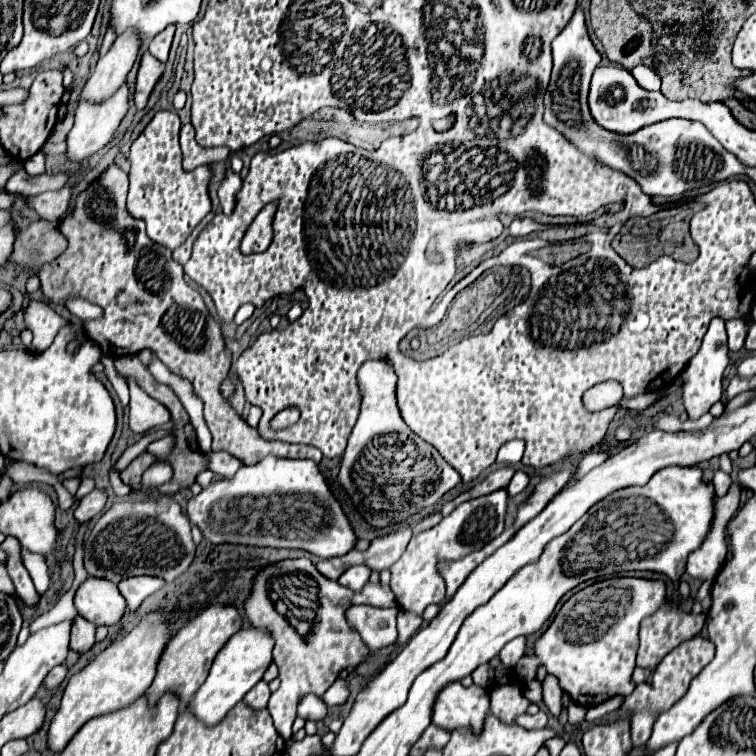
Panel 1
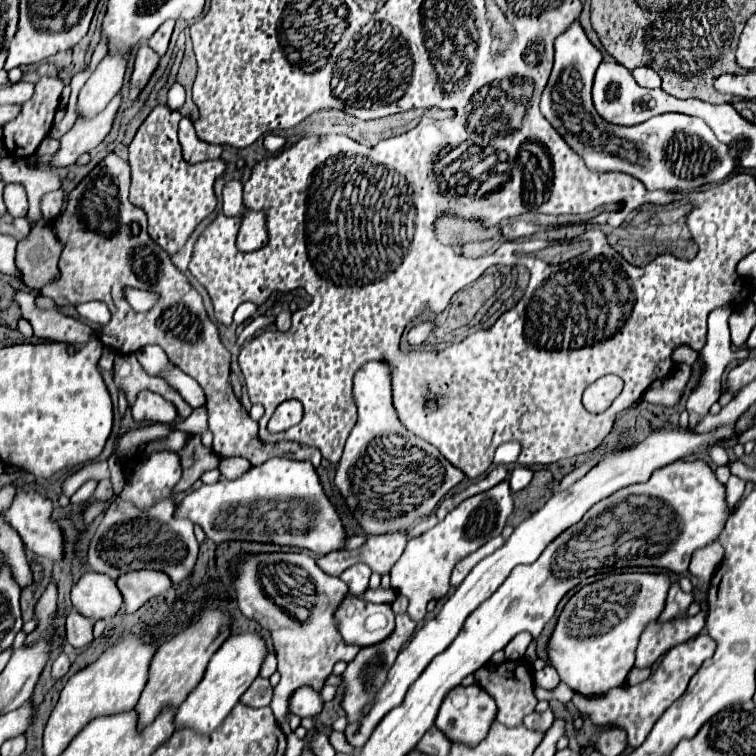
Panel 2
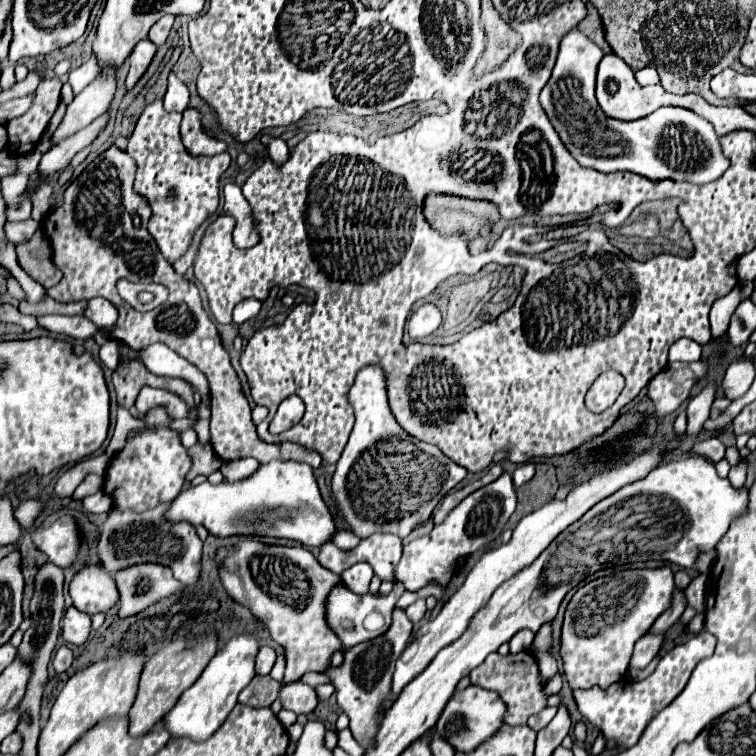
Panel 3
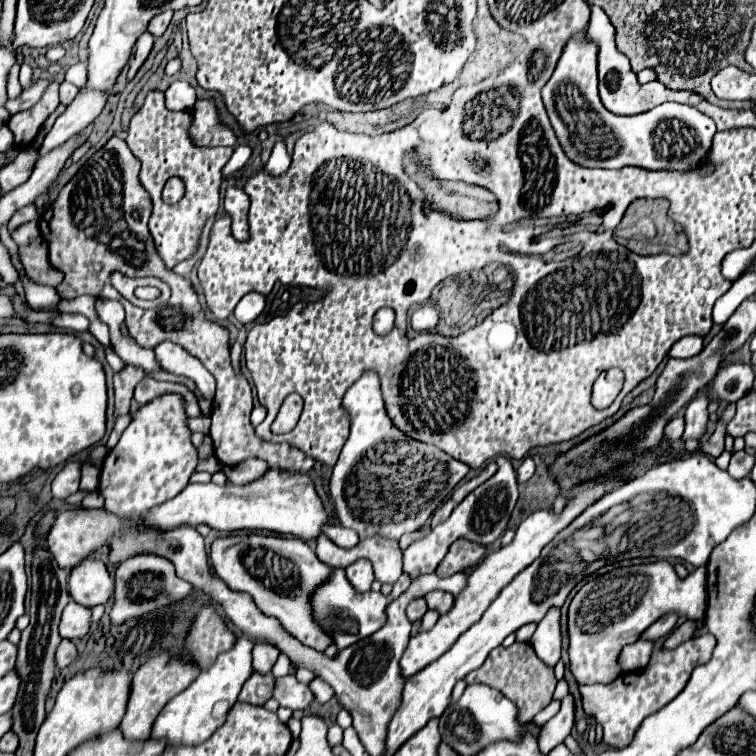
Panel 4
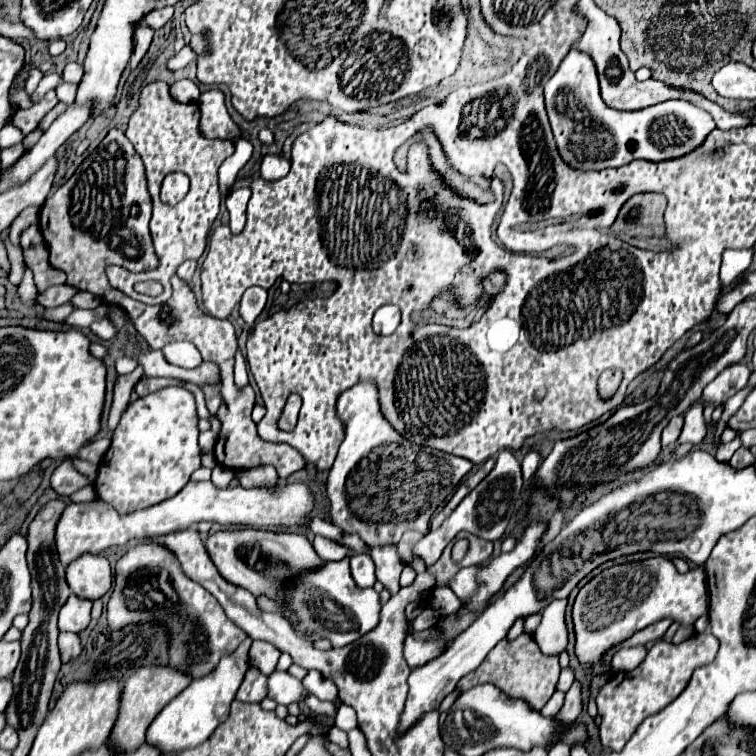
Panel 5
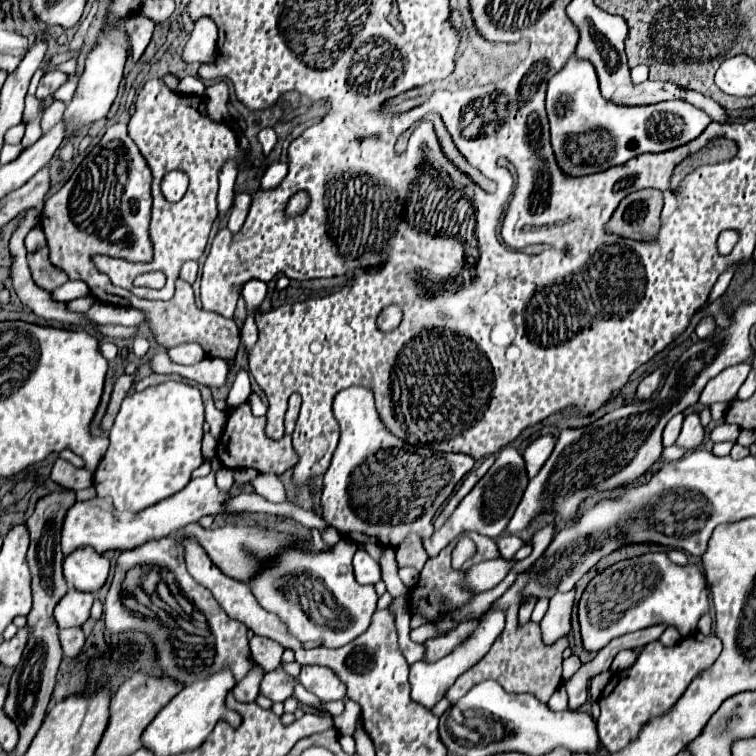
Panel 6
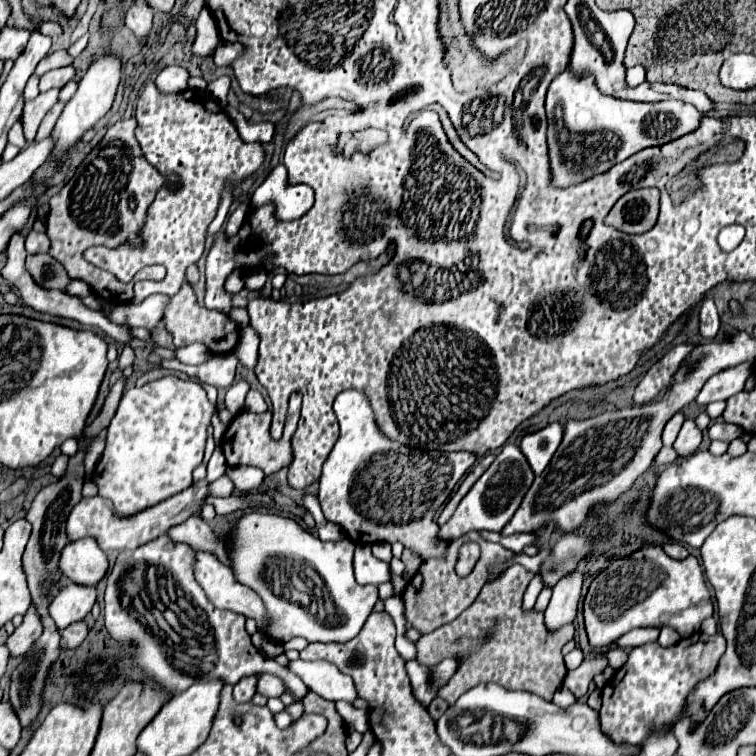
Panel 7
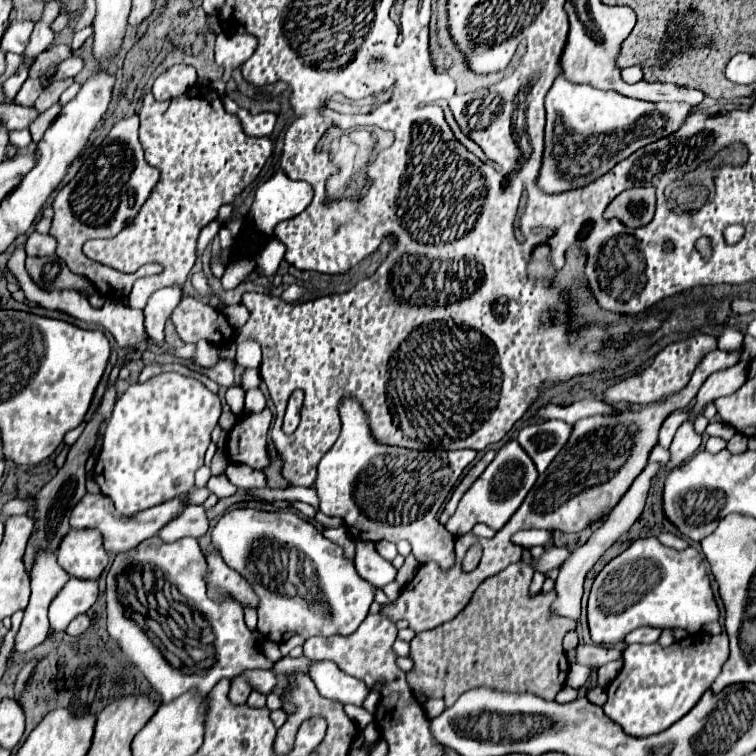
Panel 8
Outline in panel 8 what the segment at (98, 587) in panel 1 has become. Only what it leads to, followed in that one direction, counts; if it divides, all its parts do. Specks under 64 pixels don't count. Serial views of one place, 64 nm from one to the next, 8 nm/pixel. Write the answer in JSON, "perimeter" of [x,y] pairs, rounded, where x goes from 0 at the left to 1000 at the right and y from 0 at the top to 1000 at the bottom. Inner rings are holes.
{"perimeter":[[[93,701],[74,733],[90,762],[106,767],[130,767],[143,749],[143,733],[127,701]]]}

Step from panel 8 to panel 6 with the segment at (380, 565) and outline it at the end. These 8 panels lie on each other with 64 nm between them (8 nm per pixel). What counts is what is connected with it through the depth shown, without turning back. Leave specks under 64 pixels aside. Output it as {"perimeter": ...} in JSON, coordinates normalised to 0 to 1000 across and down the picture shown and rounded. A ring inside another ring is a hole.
{"perimeter":[[[474,728],[468,733],[468,762],[474,772],[497,772],[503,767],[503,749],[495,738],[489,738],[481,728]]]}

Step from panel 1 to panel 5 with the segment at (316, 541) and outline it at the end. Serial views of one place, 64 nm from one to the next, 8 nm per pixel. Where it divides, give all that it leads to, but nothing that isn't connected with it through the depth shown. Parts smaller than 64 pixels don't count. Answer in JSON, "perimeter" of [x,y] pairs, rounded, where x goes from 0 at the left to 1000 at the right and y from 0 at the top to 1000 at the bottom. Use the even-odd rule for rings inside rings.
{"perimeter":[[[249,638],[233,656],[222,659],[220,664],[204,667],[198,672],[175,677],[169,683],[159,683],[140,667],[138,661],[124,661],[114,667],[93,667],[82,677],[74,693],[74,730],[79,743],[90,749],[108,733],[130,733],[146,722],[167,722],[175,712],[201,712],[217,709],[233,701],[251,698],[262,690],[286,690],[294,696],[331,696],[331,698],[405,698],[407,688],[413,685],[413,675],[418,672],[418,661],[413,648],[399,638],[368,638],[360,646],[320,646],[320,643],[302,643],[286,646],[280,638]]]}

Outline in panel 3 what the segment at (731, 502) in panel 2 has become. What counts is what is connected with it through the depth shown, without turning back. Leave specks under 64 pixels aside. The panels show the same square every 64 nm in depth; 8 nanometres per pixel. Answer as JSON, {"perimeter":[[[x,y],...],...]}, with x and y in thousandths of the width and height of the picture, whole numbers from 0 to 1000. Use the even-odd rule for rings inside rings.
{"perimeter":[[[981,608],[976,616],[971,616],[971,619],[966,622],[966,640],[968,640],[971,646],[981,646],[984,638],[987,638],[987,611]]]}

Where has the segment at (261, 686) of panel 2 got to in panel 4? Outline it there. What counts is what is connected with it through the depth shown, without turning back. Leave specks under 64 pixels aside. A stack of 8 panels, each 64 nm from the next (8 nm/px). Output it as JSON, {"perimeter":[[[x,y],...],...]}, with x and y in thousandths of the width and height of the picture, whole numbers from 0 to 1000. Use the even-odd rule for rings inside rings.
{"perimeter":[[[336,889],[328,897],[328,902],[320,907],[315,926],[336,934],[349,934],[360,923],[360,915],[362,915],[362,894]]]}

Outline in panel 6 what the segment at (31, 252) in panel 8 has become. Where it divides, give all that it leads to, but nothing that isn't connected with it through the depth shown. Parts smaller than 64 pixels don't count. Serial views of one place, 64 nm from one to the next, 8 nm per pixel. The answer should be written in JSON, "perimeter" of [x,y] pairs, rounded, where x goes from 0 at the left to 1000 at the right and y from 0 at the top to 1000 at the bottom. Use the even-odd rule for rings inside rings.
{"perimeter":[[[48,299],[48,302],[42,302],[42,304],[37,307],[37,312],[34,312],[32,323],[34,323],[34,331],[37,331],[37,333],[45,333],[48,328],[58,328],[58,325],[61,325],[58,307],[56,307],[50,299]]]}

